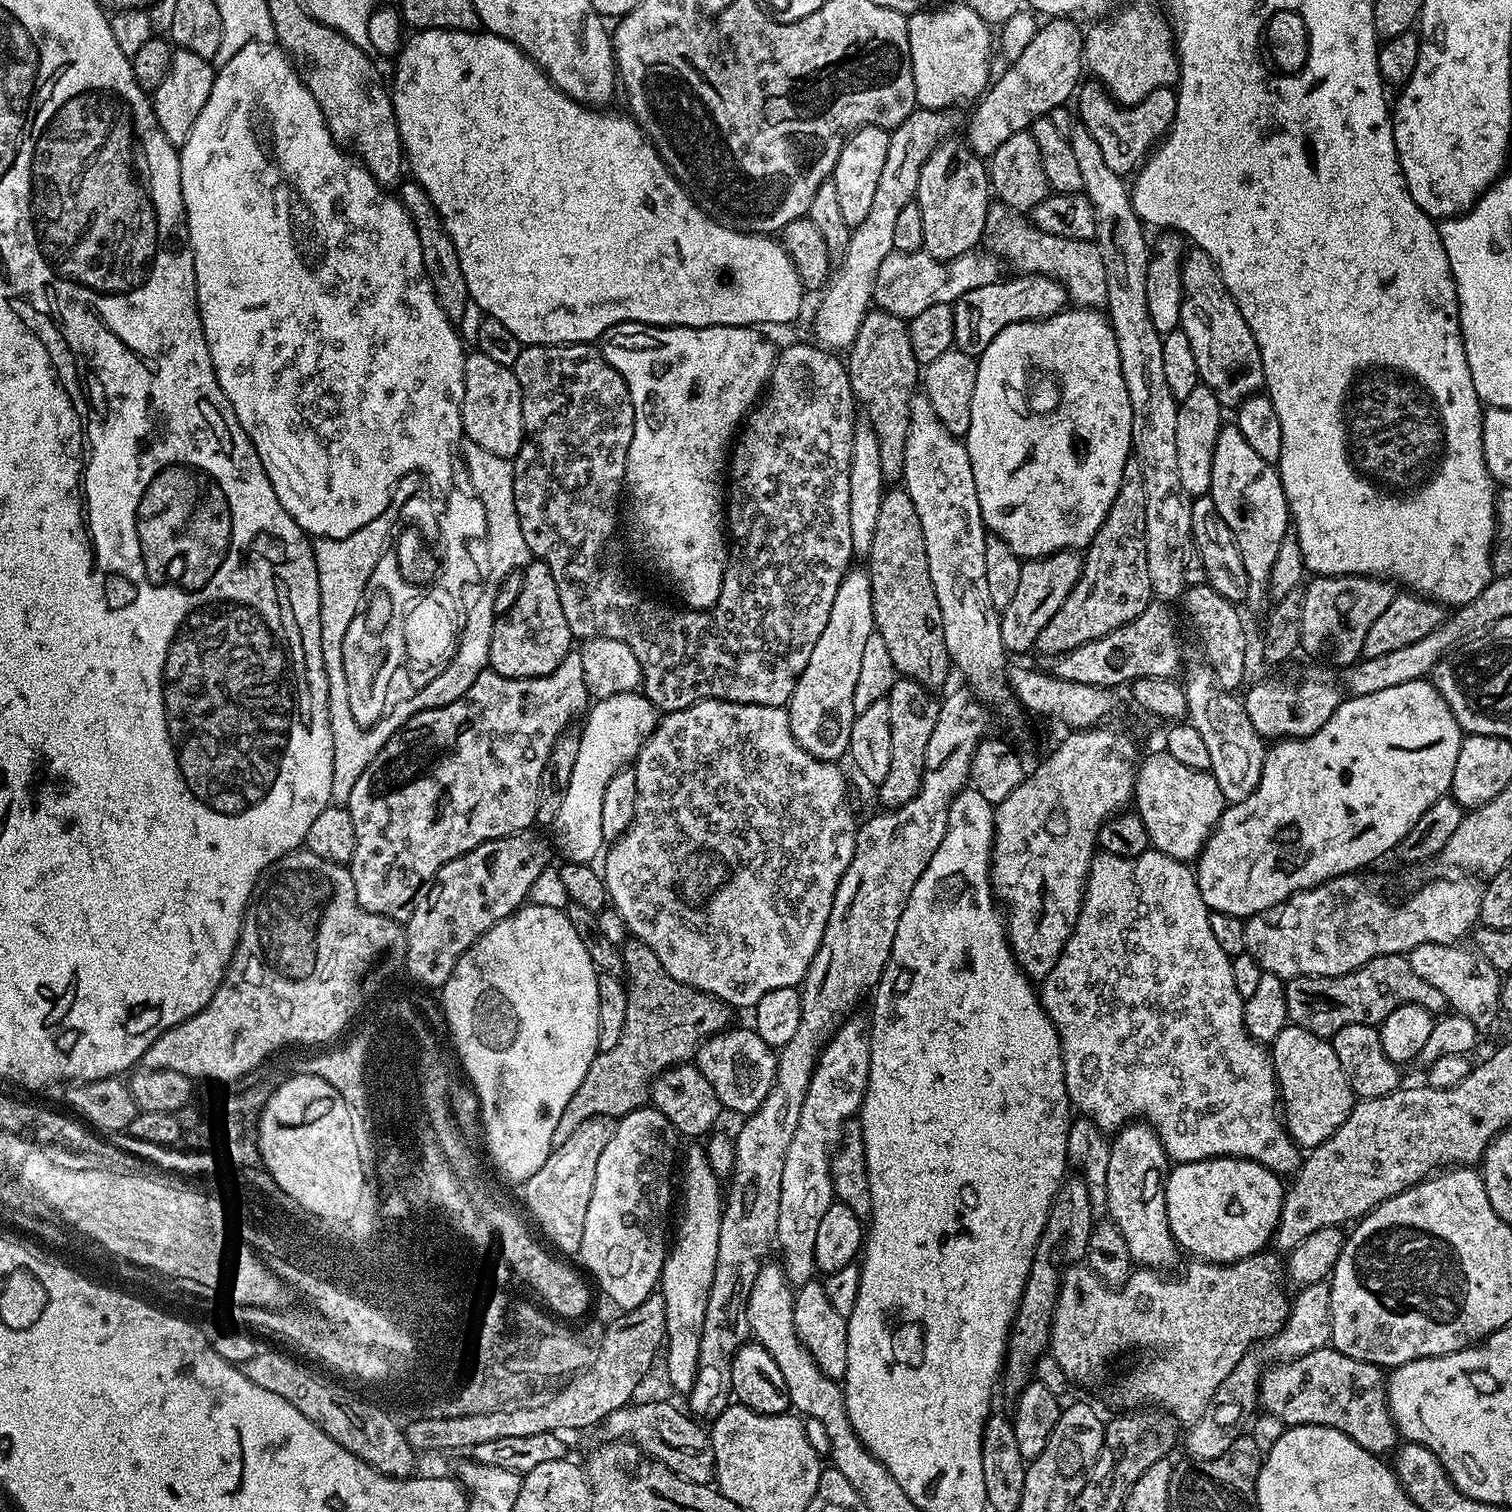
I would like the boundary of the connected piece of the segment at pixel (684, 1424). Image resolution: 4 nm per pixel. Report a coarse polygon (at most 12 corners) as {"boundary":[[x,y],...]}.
{"boundary":[[648,1400],[602,1421],[682,1478],[711,1485],[712,1438],[683,1407]]}

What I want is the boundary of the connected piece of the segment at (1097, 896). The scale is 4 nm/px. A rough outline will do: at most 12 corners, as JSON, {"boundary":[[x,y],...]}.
{"boundary":[[1097,851],[1039,985],[1071,1107],[1301,1149],[1185,861]]}

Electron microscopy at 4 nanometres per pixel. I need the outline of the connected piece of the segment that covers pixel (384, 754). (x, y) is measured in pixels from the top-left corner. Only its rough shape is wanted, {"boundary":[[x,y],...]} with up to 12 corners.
{"boundary":[[582,658],[491,670],[354,782],[358,906],[407,922],[446,862],[536,824],[590,707]]}

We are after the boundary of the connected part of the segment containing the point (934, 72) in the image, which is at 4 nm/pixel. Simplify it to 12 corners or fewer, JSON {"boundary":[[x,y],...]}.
{"boundary":[[963,2],[908,16],[916,102],[989,87],[994,32]]}

